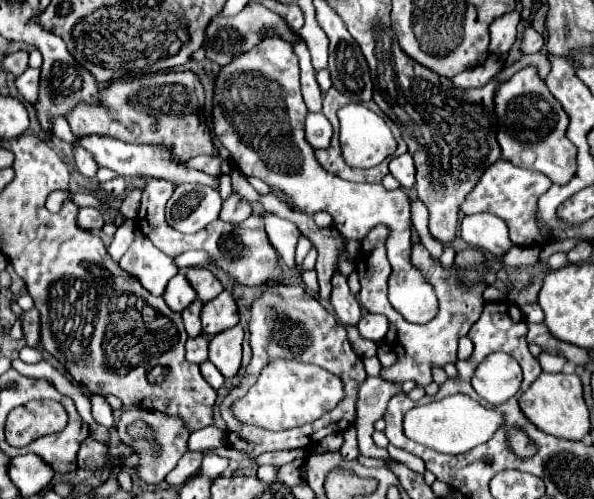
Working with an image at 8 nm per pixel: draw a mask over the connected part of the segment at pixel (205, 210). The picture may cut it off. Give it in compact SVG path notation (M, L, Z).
M182 184L168 200L166 222L182 234L194 234L218 220L220 210L222 198L216 190L200 184Z

